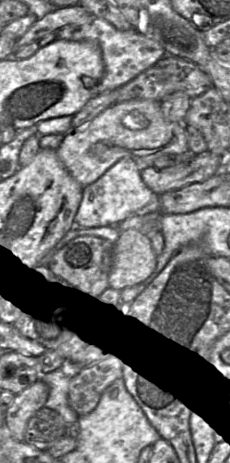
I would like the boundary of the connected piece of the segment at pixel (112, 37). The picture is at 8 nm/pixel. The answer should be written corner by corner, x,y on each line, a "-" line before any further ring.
93,17
82,25
67,25
57,31
57,39
67,41
92,41
99,45
104,63
104,74
95,86
96,95
117,89
166,56
165,49
157,41
146,37
134,29
121,31
108,21

